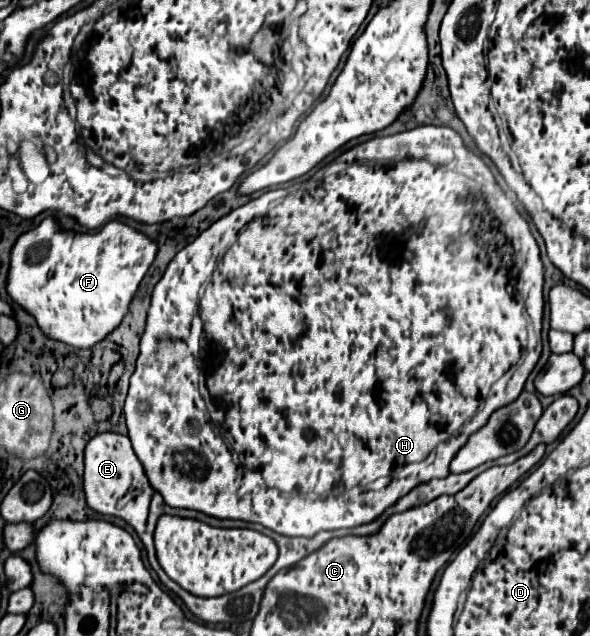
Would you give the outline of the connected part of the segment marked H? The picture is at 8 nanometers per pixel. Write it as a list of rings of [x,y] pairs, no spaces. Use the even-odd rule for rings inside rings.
[[[417,126],[413,130],[405,130],[405,132],[399,132],[399,134],[393,134],[393,136],[377,136],[377,138],[371,138],[367,142],[361,142],[357,146],[353,146],[351,150],[345,150],[339,158],[335,158],[331,164],[323,166],[321,170],[317,170],[309,180],[305,182],[295,182],[291,186],[285,186],[285,188],[275,188],[275,190],[269,190],[265,194],[261,194],[259,198],[247,202],[245,206],[239,206],[235,210],[231,210],[227,216],[223,216],[221,220],[217,220],[211,228],[207,228],[205,232],[201,232],[191,244],[187,244],[167,266],[163,278],[157,282],[155,290],[153,290],[153,296],[151,296],[151,306],[149,306],[149,316],[147,316],[147,328],[141,336],[141,354],[137,358],[137,368],[131,376],[131,384],[129,384],[129,394],[127,394],[125,400],[125,420],[126,426],[129,428],[129,438],[133,438],[133,450],[137,454],[137,458],[141,460],[143,468],[145,468],[145,474],[149,472],[149,482],[151,486],[163,496],[165,504],[169,504],[171,508],[189,508],[189,510],[197,510],[197,512],[203,512],[203,514],[209,514],[209,516],[215,516],[215,518],[229,518],[229,520],[245,520],[245,522],[257,522],[257,524],[263,524],[265,528],[271,528],[273,532],[277,534],[283,534],[283,536],[315,536],[317,532],[321,530],[337,530],[337,528],[353,528],[353,526],[359,526],[359,524],[369,524],[373,520],[377,520],[389,506],[393,506],[401,496],[409,494],[415,486],[419,484],[425,484],[433,478],[445,478],[449,476],[449,464],[453,460],[453,456],[457,454],[457,450],[467,442],[467,438],[477,432],[481,426],[485,426],[485,422],[489,420],[489,416],[511,404],[513,400],[517,400],[517,396],[523,392],[523,384],[527,380],[527,376],[531,374],[531,370],[535,368],[541,352],[527,352],[525,354],[525,362],[521,366],[517,366],[525,346],[527,346],[527,318],[533,320],[533,318],[543,318],[543,306],[545,306],[545,300],[543,300],[543,262],[541,262],[541,254],[539,254],[539,246],[531,234],[531,228],[527,224],[527,220],[517,212],[515,204],[509,200],[509,196],[499,188],[499,184],[495,182],[495,176],[493,172],[489,170],[489,166],[475,154],[471,152],[461,136],[453,130],[453,128],[447,128],[447,126]],[[473,206],[487,206],[489,212],[485,214],[485,210],[473,210]],[[199,314],[201,322],[203,322],[203,340],[205,340],[205,390],[201,390],[201,394],[197,396],[197,392],[193,394],[191,384],[189,384],[189,372],[187,372],[187,362],[183,364],[183,344],[185,338],[189,336],[189,328],[191,328],[191,320],[193,316]],[[209,422],[213,422],[219,430],[213,432]],[[223,438],[229,442],[231,450],[243,458],[245,466],[249,468],[239,468],[233,458],[231,458],[231,450],[227,448],[227,444],[223,442]]]

